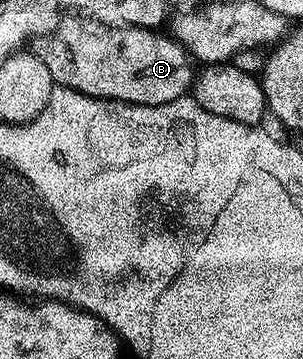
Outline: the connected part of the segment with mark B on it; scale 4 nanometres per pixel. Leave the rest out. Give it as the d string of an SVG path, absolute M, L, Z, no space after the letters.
M71 17L59 30L38 40L37 54L45 61L49 77L61 87L68 87L90 99L112 99L137 105L165 105L174 99L184 98L192 90L197 79L192 56L178 38L170 39L159 29L150 27L110 27L97 22L94 17Z

